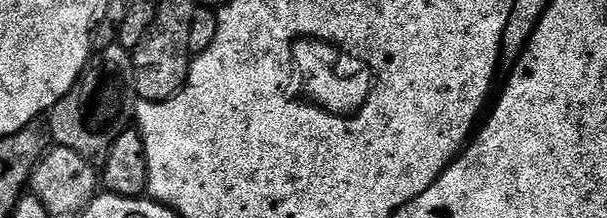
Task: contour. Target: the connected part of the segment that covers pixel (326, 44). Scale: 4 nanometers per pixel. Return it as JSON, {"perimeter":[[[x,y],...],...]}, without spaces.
{"perimeter":[[[294,35],[290,39],[290,57],[288,77],[272,77],[272,83],[280,83],[276,89],[278,99],[284,103],[300,103],[308,109],[322,109],[322,111],[342,111],[342,113],[354,113],[360,109],[364,97],[358,97],[366,85],[362,81],[346,81],[338,75],[338,65],[342,65],[342,53],[350,51],[340,41],[322,37],[322,35]]]}

